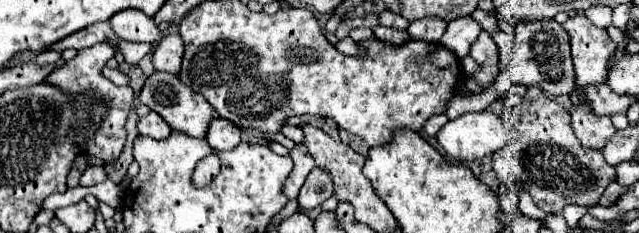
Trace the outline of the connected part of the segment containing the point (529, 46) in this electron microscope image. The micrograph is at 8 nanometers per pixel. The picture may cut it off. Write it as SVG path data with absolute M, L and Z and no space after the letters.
M531 19L519 21L515 26L513 53L505 71L497 76L495 82L475 97L459 97L453 95L447 103L447 117L455 119L469 111L483 111L490 104L507 92L511 85L539 85L545 93L551 95L569 95L575 87L573 81L573 63L571 63L571 49L569 49L569 33L565 33L563 25L555 19Z

